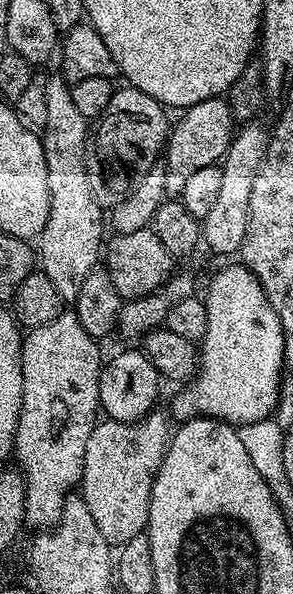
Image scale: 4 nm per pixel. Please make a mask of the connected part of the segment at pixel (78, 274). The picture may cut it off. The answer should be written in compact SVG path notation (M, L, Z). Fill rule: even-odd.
M62 76L48 77L45 84L46 123L42 132L45 164L49 172L47 185L47 223L37 239L37 266L57 288L64 303L74 303L89 268L100 261L105 246L105 210L97 204L85 168L85 151L89 120L73 104L72 87Z

